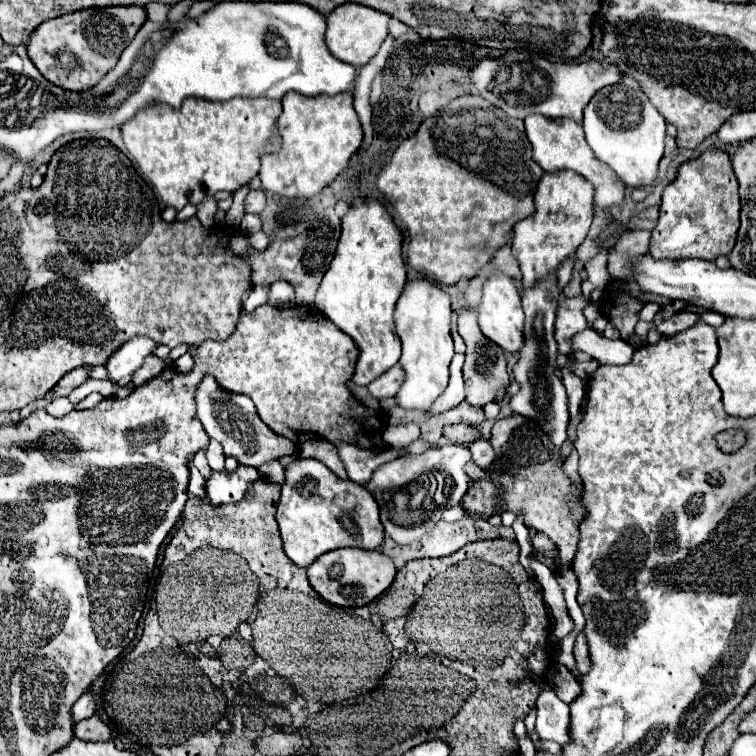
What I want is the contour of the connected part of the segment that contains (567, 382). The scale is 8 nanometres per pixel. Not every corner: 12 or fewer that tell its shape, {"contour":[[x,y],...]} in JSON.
{"contour":[[562,367],[562,383],[570,399],[568,435],[576,439],[587,384],[570,367]]}

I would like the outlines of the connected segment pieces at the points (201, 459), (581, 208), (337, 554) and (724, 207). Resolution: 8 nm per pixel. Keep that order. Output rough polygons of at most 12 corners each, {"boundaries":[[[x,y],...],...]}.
{"boundaries":[[[198,451],[194,457],[196,469],[204,479],[210,479],[206,453]],[[544,173],[536,211],[514,225],[530,287],[586,239],[592,185]],[[334,549],[308,567],[314,591],[362,607],[394,581],[378,551]],[[726,151],[678,167],[654,259],[728,255],[740,225]]]}

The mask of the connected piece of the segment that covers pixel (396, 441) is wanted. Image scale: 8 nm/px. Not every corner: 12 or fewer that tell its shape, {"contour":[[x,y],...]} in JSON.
{"contour":[[418,423],[390,425],[382,437],[390,447],[404,447],[420,437]]}

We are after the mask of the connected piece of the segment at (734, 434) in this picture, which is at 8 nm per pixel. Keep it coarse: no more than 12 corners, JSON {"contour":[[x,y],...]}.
{"contour":[[722,431],[716,441],[724,453],[734,453],[746,443],[746,431]]}

